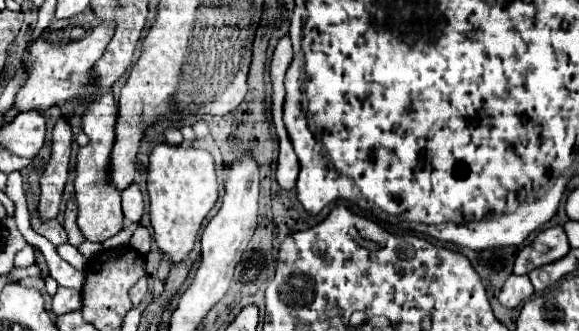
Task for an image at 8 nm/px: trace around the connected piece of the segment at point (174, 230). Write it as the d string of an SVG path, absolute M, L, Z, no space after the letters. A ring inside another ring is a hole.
M156 143L150 151L146 187L150 195L150 223L158 249L162 253L168 253L174 263L184 261L194 247L204 217L218 199L218 183L212 155L188 143Z

